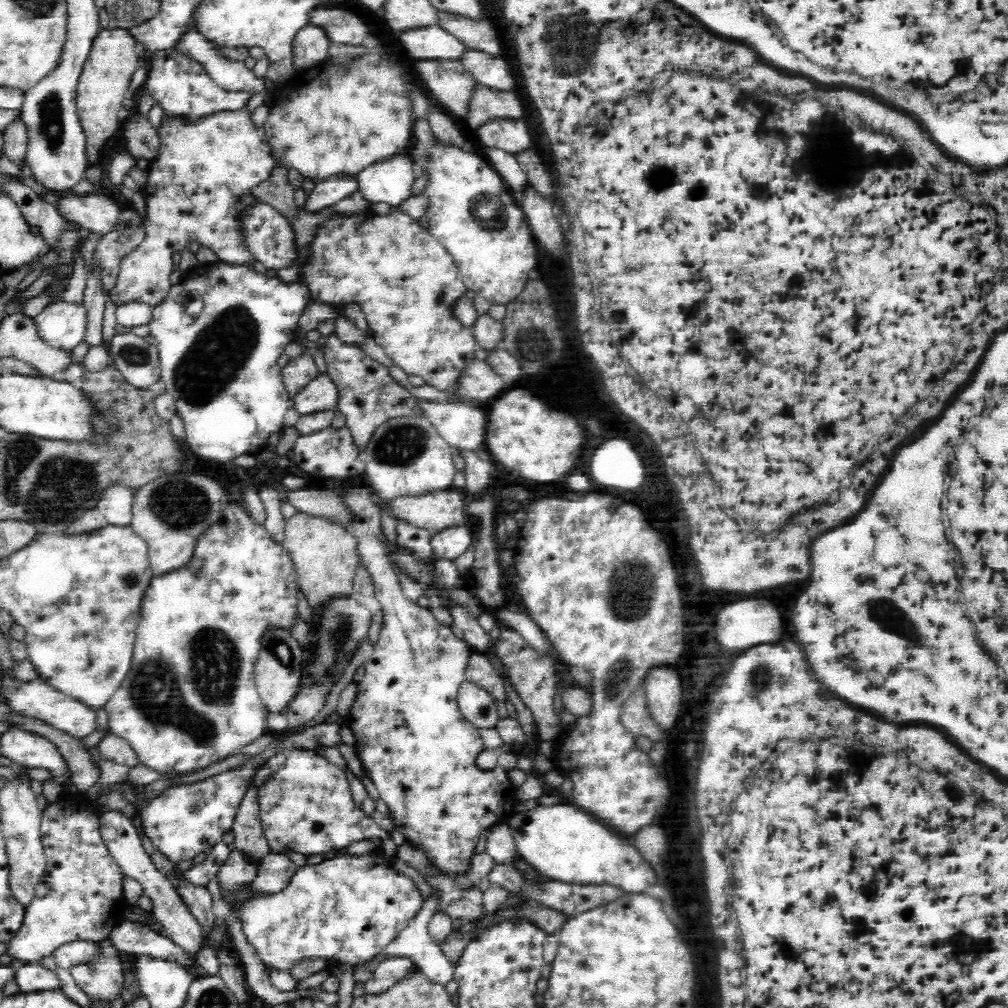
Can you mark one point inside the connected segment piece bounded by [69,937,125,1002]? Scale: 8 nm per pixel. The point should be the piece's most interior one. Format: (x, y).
(103, 978)

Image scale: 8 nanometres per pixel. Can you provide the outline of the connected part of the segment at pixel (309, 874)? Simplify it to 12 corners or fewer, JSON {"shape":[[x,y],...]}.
{"shape":[[382,851],[250,883],[236,914],[266,967],[373,960],[424,900]]}

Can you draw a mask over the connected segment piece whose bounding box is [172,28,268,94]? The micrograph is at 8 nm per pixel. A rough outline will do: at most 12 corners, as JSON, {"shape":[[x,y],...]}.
{"shape":[[194,28],[172,50],[196,59],[224,90],[260,94],[268,80],[223,58]]}

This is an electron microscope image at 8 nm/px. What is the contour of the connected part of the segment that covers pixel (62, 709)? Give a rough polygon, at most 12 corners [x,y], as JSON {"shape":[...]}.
{"shape":[[2,672],[14,712],[77,739],[98,729],[95,709],[40,678]]}

